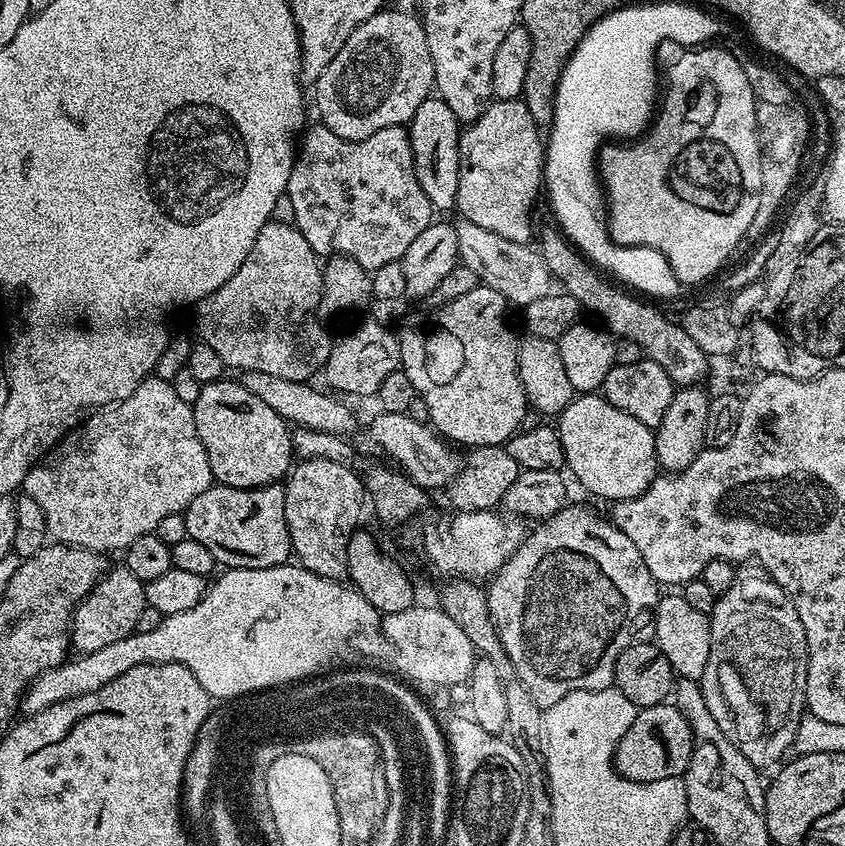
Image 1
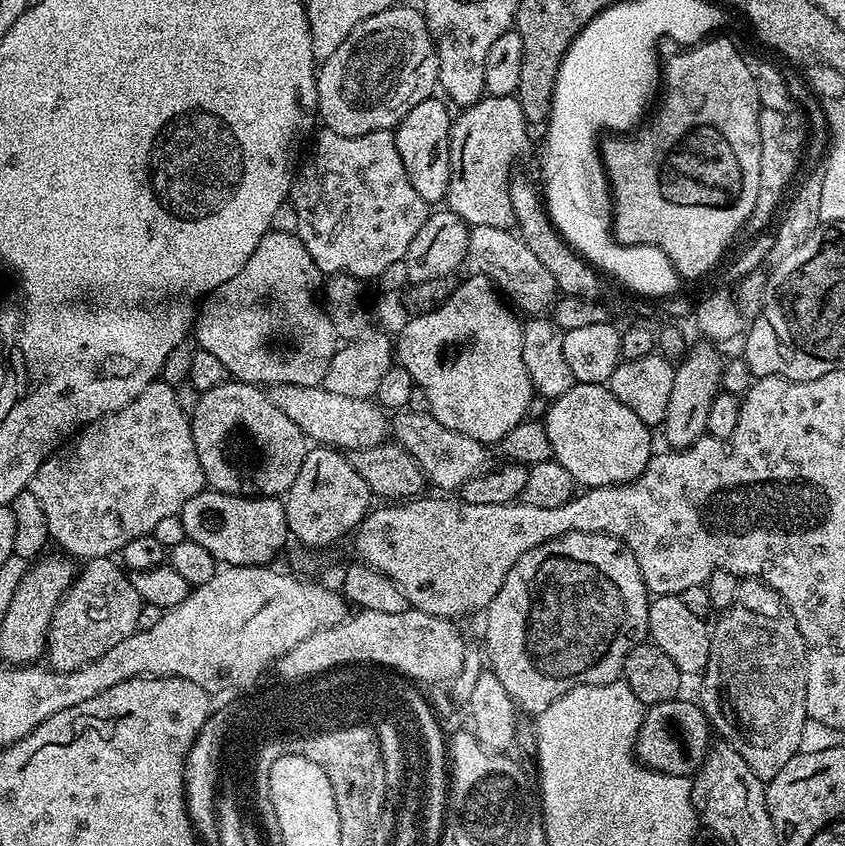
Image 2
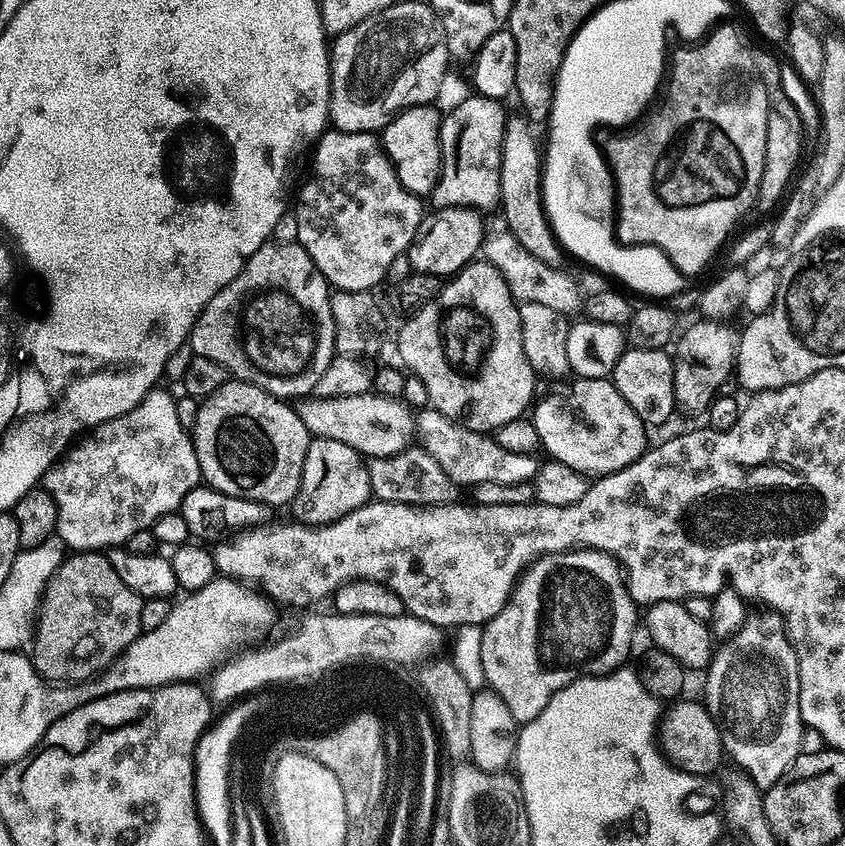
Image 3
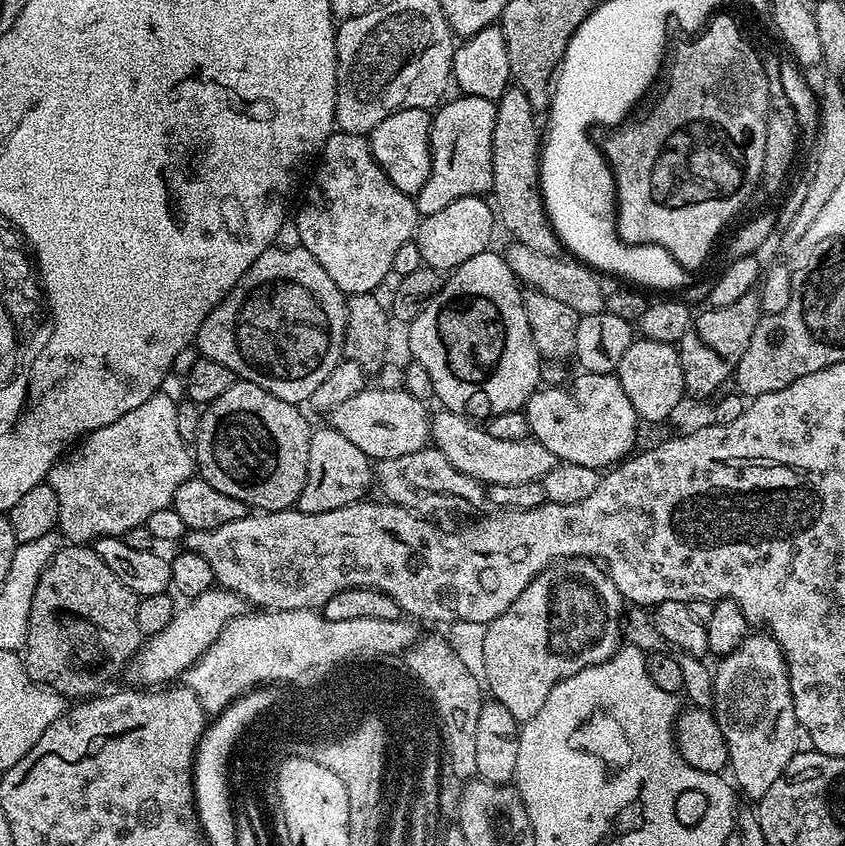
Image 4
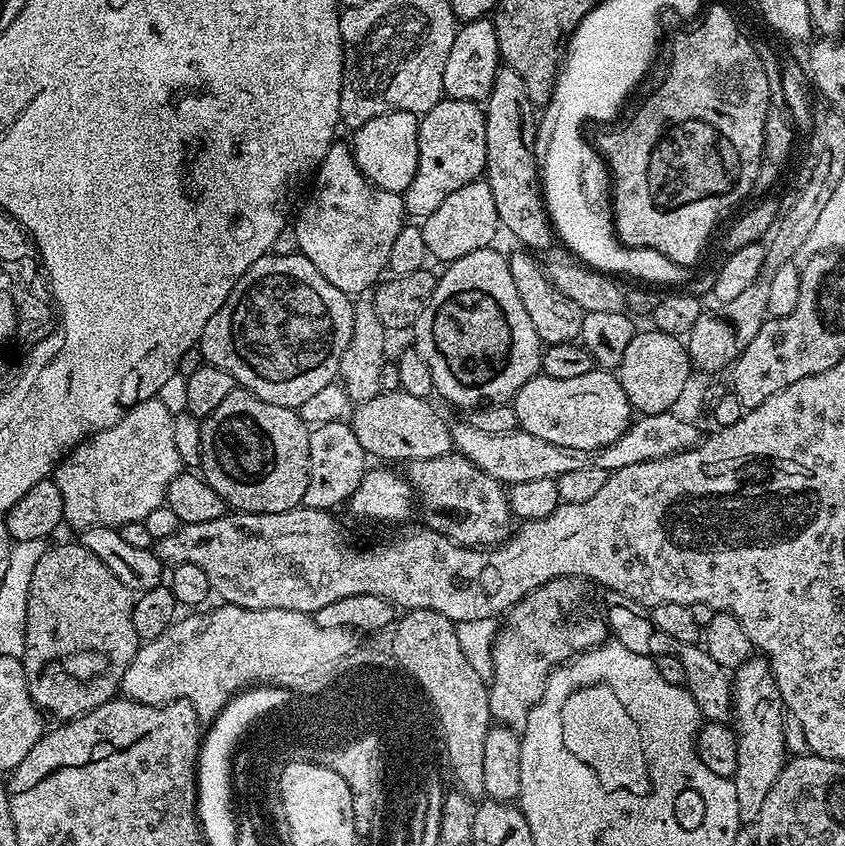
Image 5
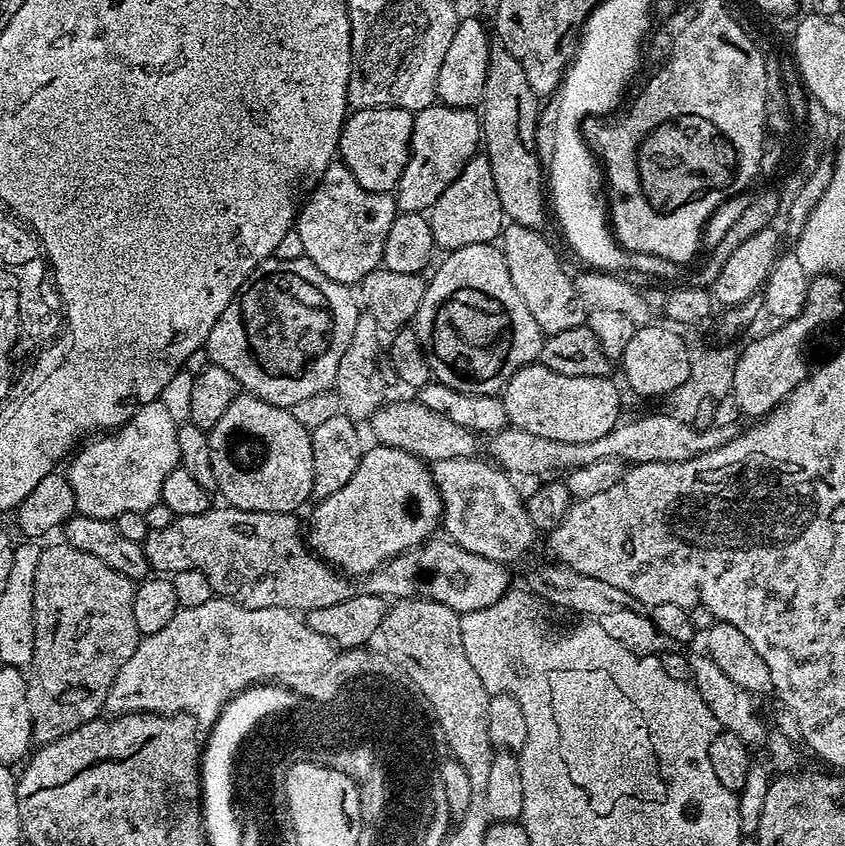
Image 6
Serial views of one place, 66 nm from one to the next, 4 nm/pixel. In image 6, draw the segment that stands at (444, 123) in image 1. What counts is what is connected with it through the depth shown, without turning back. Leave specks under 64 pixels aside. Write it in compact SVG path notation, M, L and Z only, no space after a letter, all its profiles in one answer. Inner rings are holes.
M357 108L340 131L339 159L358 178L358 186L371 192L391 193L408 161L413 113L404 108Z

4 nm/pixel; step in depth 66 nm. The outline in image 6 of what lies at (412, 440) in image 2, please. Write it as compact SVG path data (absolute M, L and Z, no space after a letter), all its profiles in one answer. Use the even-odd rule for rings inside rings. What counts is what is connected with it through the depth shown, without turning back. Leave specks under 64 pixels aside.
M656 412L653 416L640 416L637 420L625 419L610 430L602 438L594 438L594 442L558 442L554 438L542 438L539 434L530 434L530 430L511 426L495 433L488 444L487 455L499 467L509 474L520 476L544 476L556 474L559 468L571 470L590 466L590 462L599 460L628 460L629 465L649 464L650 462L683 462L690 458L698 458L738 435L736 424L730 426L707 426L695 428L687 419L680 419L675 414L667 416L664 412Z

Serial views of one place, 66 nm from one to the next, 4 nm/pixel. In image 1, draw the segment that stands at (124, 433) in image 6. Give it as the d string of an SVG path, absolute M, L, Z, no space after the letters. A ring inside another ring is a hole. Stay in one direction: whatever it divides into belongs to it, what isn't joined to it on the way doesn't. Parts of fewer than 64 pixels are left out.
M149 378L143 380L136 387L134 394L130 394L130 398L122 398L116 404L107 404L105 408L97 408L83 423L73 428L68 435L62 437L49 452L43 453L39 463L26 474L22 492L23 495L34 498L34 502L38 502L38 506L42 506L42 514L46 514L48 535L55 543L68 544L72 548L85 548L91 552L109 554L108 552L117 551L116 553L119 553L121 550L128 548L130 542L134 542L134 538L142 538L142 534L155 532L158 522L162 518L175 512L183 513L184 509L190 506L190 502L194 502L194 498L198 498L198 494L202 494L208 488L213 487L213 484L210 462L206 458L202 438L198 438L198 430L194 426L194 414L192 413L191 404L182 402L182 399L178 398L171 382Z

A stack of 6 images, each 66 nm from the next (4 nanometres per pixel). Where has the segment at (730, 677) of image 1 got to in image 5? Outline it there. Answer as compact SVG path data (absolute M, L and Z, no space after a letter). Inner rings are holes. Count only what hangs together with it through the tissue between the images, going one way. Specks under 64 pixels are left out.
M760 656L751 657L735 669L732 677L731 719L733 731L739 742L738 766L735 768L732 781L737 795L739 820L741 825L750 826L756 822L766 795L786 763L786 709L767 659Z

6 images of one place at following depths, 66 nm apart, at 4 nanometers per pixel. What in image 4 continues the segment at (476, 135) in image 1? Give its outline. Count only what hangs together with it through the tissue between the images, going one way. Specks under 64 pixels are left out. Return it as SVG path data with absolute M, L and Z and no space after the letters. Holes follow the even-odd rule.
M457 95L457 100L449 99L435 109L432 118L432 169L430 178L426 178L426 186L416 193L417 213L421 217L442 210L442 206L450 206L458 198L467 196L484 196L492 190L492 143L494 142L494 126L496 125L496 101L478 98L477 96Z

